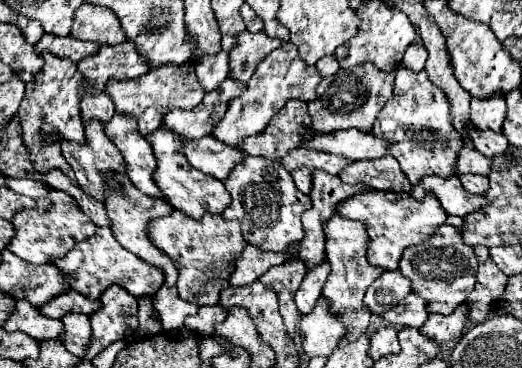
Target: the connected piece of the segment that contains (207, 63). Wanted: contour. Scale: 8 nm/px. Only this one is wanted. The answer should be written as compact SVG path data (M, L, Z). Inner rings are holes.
M221 50L213 56L201 56L195 64L195 70L203 90L211 92L229 76L229 54Z

